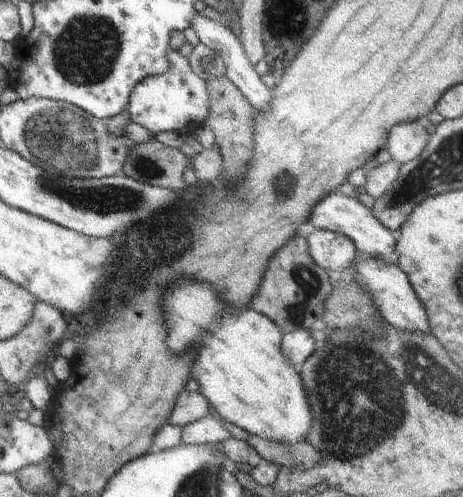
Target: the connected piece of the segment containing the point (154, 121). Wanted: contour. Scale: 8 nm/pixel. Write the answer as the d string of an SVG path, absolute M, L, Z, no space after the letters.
M182 54L176 56L176 66L170 66L163 75L152 75L137 82L132 89L125 108L132 123L147 128L152 136L158 132L176 132L179 134L193 134L207 118L210 110L210 97L207 85L192 70L189 60Z

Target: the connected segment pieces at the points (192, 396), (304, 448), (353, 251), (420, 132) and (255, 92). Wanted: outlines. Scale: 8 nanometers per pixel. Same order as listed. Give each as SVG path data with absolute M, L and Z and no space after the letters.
M183 388L176 397L176 404L172 408L172 414L169 418L170 424L183 427L197 421L208 415L209 405L202 393L189 392Z
M248 435L247 443L255 448L264 460L275 465L306 468L319 463L319 450L306 441L284 444L266 440L258 435Z
M316 229L307 238L310 256L324 270L342 273L354 266L359 250L343 234Z
M425 118L395 124L385 142L390 159L396 159L400 166L414 160L424 150L430 137L426 131L427 124Z
M197 13L191 22L191 27L199 38L199 42L205 44L210 50L218 53L225 64L225 75L240 89L240 92L248 99L248 102L258 113L264 113L271 109L272 90L268 88L254 70L255 65L251 63L241 42L234 36L230 28L212 20L201 13Z

